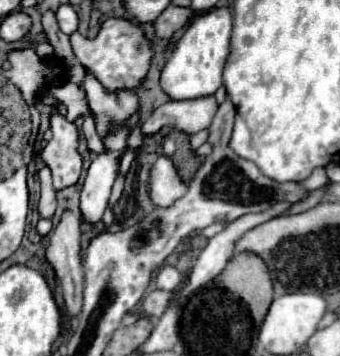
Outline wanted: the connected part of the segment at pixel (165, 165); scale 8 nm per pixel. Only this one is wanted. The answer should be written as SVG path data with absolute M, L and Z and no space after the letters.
M158 156L158 160L152 164L148 186L154 206L170 206L174 204L174 200L186 194L186 184L182 184L168 156Z

